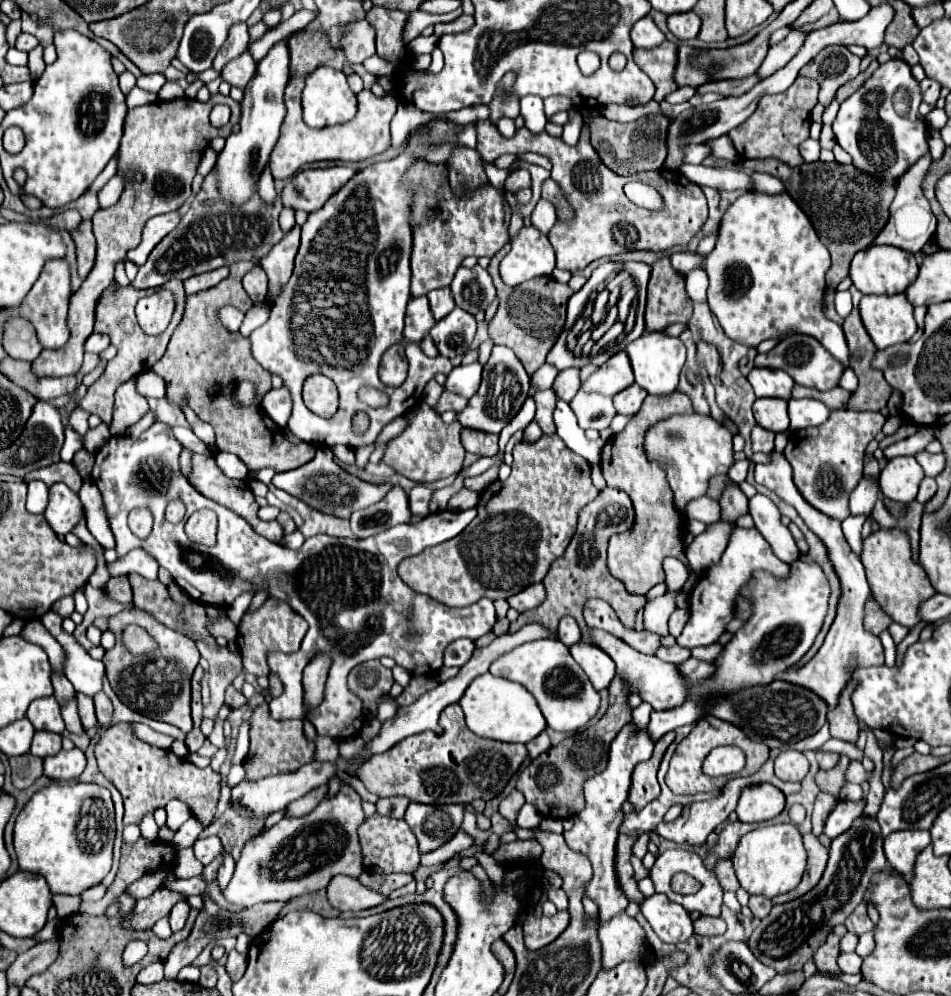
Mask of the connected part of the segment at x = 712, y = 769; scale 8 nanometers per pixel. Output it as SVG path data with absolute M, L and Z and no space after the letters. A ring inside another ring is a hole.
M726 745L712 749L708 757L704 759L702 771L706 775L718 777L718 775L734 775L744 767L744 753L736 745Z

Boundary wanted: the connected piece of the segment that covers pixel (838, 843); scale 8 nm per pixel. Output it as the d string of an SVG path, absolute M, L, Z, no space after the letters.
M862 817L862 821L854 825L854 829L848 829L846 833L842 833L842 837L836 837L832 841L830 859L818 885L804 897L798 897L784 905L774 905L770 915L760 921L760 925L748 939L750 951L758 961L774 967L776 973L800 971L802 965L812 959L818 945L826 941L830 929L838 923L844 923L844 919L856 909L856 905L862 903L872 873L884 867L886 857L882 849L880 825L872 817Z

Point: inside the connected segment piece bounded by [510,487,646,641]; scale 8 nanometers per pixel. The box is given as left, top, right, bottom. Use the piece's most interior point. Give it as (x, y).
(580, 574)

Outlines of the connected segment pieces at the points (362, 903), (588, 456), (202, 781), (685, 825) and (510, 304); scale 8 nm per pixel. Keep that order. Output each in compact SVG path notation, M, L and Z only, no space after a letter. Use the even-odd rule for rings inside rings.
M338 875L328 885L328 899L340 911L362 911L386 901L384 895L364 887L358 879Z
M558 401L556 411L554 411L554 423L556 423L556 433L558 437L566 443L566 447L570 451L574 451L576 455L584 457L588 463L598 465L600 463L600 453L604 447L604 441L590 441L584 431L580 429L580 425L576 423L576 415L570 409L570 405L566 401Z
M130 723L112 725L102 735L102 739L98 741L94 753L96 753L96 759L98 759L100 771L106 775L106 779L110 779L114 783L114 787L124 797L124 809L126 809L124 825L130 825L130 823L140 825L140 821L142 821L142 817L146 813L154 813L158 807L164 807L170 799L180 799L182 803L186 803L190 813L192 813L192 817L196 817L202 823L202 827L208 827L212 823L214 811L216 811L216 803L218 803L218 795L220 795L220 775L216 771L212 771L212 767L198 769L194 763L190 763L188 759L180 759L170 749L160 749L160 747L154 747L150 743L140 741L134 735L134 729L132 729Z
M722 793L710 801L690 803L684 807L682 815L670 823L658 823L652 833L676 841L676 843L690 843L702 845L706 837L728 819L734 809L722 809Z
M492 257L488 265L488 273L500 297L498 311L488 323L488 333L494 345L510 347L516 353L516 357L522 361L528 375L532 375L540 365L544 365L550 345L554 345L554 341L558 339L566 321L566 303L574 291L552 277L536 277L536 279L524 281L522 285L508 287L506 283L502 283L498 273L498 265L502 259L504 257Z

